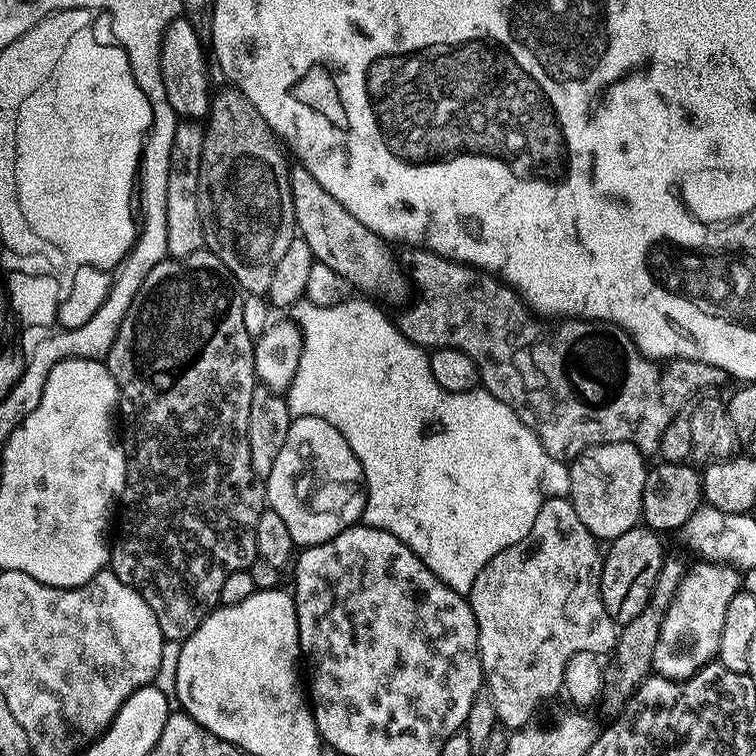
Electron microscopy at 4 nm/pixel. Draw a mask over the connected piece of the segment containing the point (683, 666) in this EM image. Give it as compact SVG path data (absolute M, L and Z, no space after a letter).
M696 562L693 568L685 571L665 610L658 640L654 642L652 672L655 675L677 682L688 680L719 653L726 606L730 606L730 598L734 598L734 594L742 588L739 576L735 569L727 565L707 562Z

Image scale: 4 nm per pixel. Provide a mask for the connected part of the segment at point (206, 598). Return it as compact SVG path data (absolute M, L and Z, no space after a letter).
M201 250L194 254L186 254L179 258L166 258L162 262L158 262L158 266L154 266L154 270L150 270L150 274L146 274L146 282L142 282L142 286L138 286L138 294L134 294L134 302L130 302L130 310L126 310L126 318L122 318L122 326L118 330L118 334L114 338L114 346L110 346L106 357L106 363L110 374L116 383L116 390L118 393L118 420L124 423L124 440L122 436L122 447L124 450L124 457L128 459L128 477L124 483L124 492L118 498L119 509L118 520L120 516L120 525L116 528L116 537L113 535L110 540L110 571L122 582L126 582L138 594L142 594L142 598L146 602L146 606L150 606L150 610L154 610L154 618L158 618L158 626L162 630L165 640L179 640L181 642L188 639L190 634L194 634L194 630L198 630L198 626L206 619L206 617L214 611L217 605L220 604L220 595L222 594L222 582L230 574L235 572L245 571L252 566L252 561L257 559L256 543L254 542L254 530L258 526L258 518L266 504L266 492L263 487L258 485L258 478L252 473L252 467L249 460L249 446L248 439L246 438L246 426L248 425L248 418L250 406L252 405L252 395L258 386L256 378L256 367L252 358L252 349L254 347L253 333L248 333L248 324L244 321L244 300L241 289L238 287L235 280L226 270L226 266L218 259L213 252Z

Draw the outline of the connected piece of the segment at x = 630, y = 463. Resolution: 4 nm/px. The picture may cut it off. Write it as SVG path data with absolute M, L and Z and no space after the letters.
M614 442L613 444L594 444L584 449L581 456L571 461L568 469L568 494L574 506L574 514L582 518L582 526L590 530L590 534L600 542L611 542L618 539L626 530L637 527L641 523L643 510L643 490L647 484L649 465L643 452L627 442Z

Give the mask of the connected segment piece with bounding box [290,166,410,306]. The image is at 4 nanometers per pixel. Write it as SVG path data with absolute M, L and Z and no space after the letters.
M299 166L291 169L292 201L299 239L306 242L312 251L312 259L317 264L330 266L330 270L338 270L342 278L357 293L379 302L381 305L400 304L410 294L410 280L405 269L396 265L389 245L377 232L371 232L350 210L346 210L305 168Z

